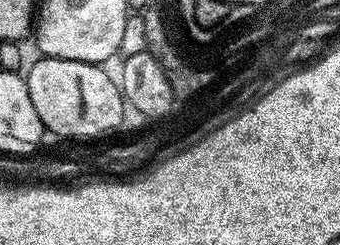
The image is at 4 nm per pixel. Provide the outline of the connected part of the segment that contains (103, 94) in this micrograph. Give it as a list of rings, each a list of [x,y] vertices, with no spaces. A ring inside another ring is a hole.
[[[36,58],[25,78],[29,95],[44,128],[55,135],[64,135],[67,141],[95,141],[98,135],[107,135],[123,123],[127,114],[122,88],[100,64],[69,61],[67,58]]]

